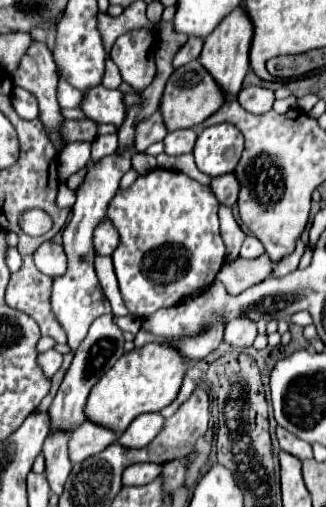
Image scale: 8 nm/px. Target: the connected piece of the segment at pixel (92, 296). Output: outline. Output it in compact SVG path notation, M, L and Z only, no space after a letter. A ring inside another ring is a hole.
M135 146L123 150L123 154L117 150L117 152L113 152L113 156L105 158L105 160L101 158L101 162L91 164L83 184L77 188L77 202L73 206L73 218L69 220L69 224L63 230L63 248L65 248L65 254L67 254L67 272L53 278L53 294L51 294L53 306L51 308L53 308L55 318L59 320L59 324L65 328L65 332L69 336L71 350L77 350L77 346L85 338L91 322L109 310L107 298L101 290L101 284L99 284L95 268L93 268L95 250L93 250L93 244L91 244L91 236L93 236L93 230L103 220L109 200L113 198L115 190L119 188L121 176L131 168L133 154L137 154Z

